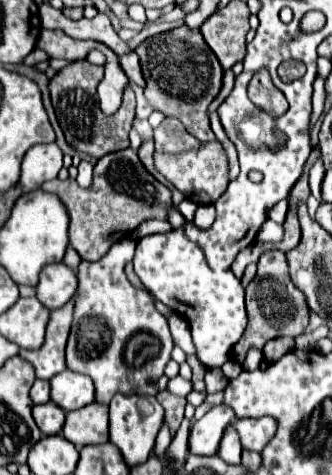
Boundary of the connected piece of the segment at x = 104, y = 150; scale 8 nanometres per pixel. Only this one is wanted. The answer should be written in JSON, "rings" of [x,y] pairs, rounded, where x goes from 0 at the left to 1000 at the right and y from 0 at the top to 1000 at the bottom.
{"rings":[[[226,126],[202,135],[178,156],[166,156],[148,173],[154,215],[166,227],[166,240],[178,248],[184,274],[202,291],[202,303],[226,312],[232,320],[268,324],[280,333],[304,333],[328,320],[352,320],[364,312],[389,312],[389,274],[395,274],[407,248],[410,206],[392,181],[380,185],[380,204],[370,206],[364,227],[322,244],[298,227],[298,202],[292,202],[292,177],[310,166],[310,139],[286,139],[250,126]]]}

